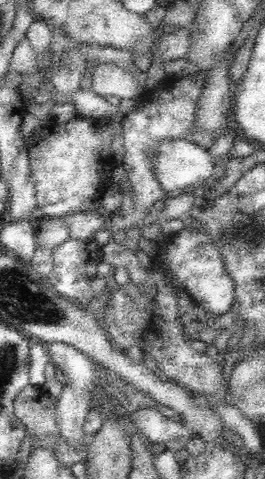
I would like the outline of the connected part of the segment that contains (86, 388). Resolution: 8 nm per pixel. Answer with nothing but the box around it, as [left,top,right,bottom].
[44,342,103,448]

